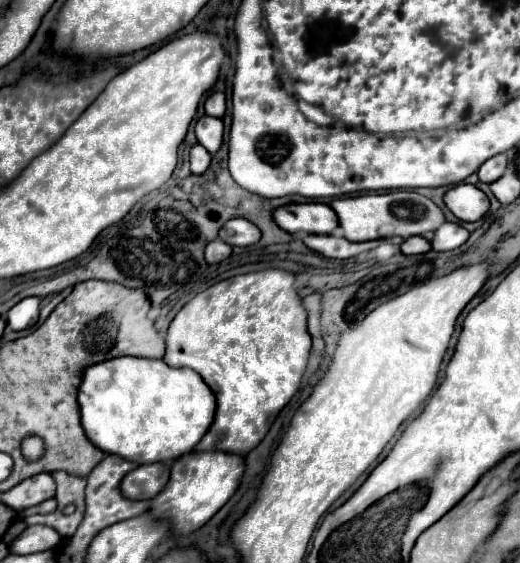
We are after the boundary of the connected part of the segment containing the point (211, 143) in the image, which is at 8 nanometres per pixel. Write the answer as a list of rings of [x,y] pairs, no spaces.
[[[209,115],[199,117],[197,123],[195,123],[195,135],[197,135],[197,141],[213,155],[223,143],[223,123],[221,123],[221,119],[209,117]]]

